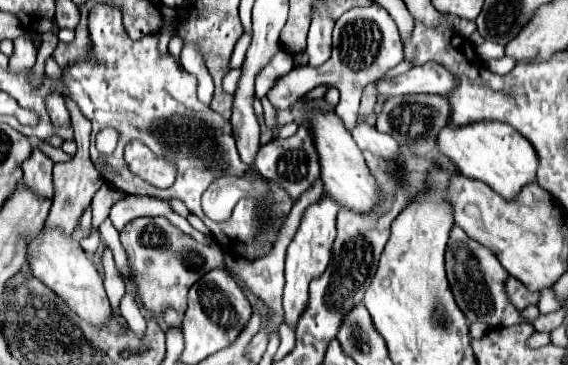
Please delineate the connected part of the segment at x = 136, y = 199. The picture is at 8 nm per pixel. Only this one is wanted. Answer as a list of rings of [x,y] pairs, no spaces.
[[[127,195],[125,199],[117,201],[117,203],[111,207],[109,219],[113,221],[115,229],[121,231],[131,219],[137,219],[137,217],[157,217],[157,215],[167,217],[175,227],[179,227],[183,233],[195,237],[196,241],[207,243],[205,236],[189,225],[187,219],[179,217],[179,215],[173,211],[173,207],[171,207],[165,199],[157,199],[157,197]]]

